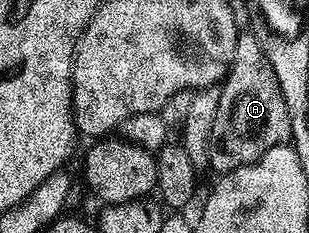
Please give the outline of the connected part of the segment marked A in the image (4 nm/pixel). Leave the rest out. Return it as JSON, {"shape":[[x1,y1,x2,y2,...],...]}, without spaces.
{"shape":[[242,31,238,34,236,55,232,59,226,80,221,82,220,107,216,107,216,119,212,123,209,168,215,169,215,174,218,175,232,173,241,165,251,165,253,161,258,161,265,153,272,151,272,147,285,145,292,137,292,122,280,83,276,79,276,71,272,69,272,63,266,58,259,34,246,32,250,31]]}

